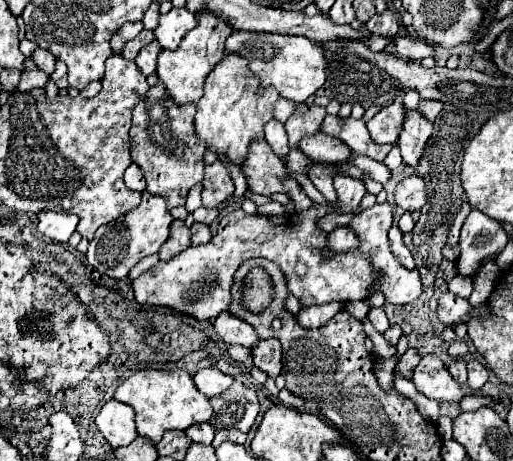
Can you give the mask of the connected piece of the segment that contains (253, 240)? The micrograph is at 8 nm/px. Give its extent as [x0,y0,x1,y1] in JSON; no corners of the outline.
[131,175,421,321]

